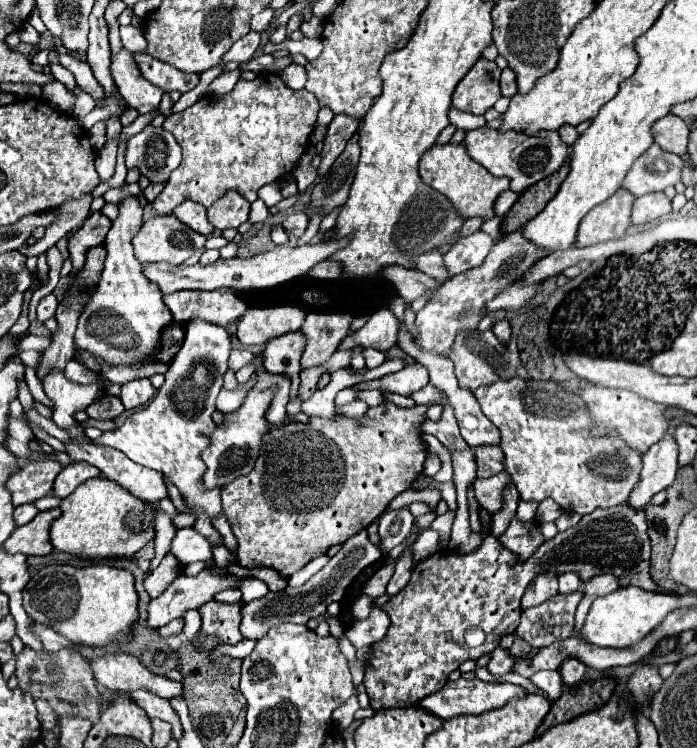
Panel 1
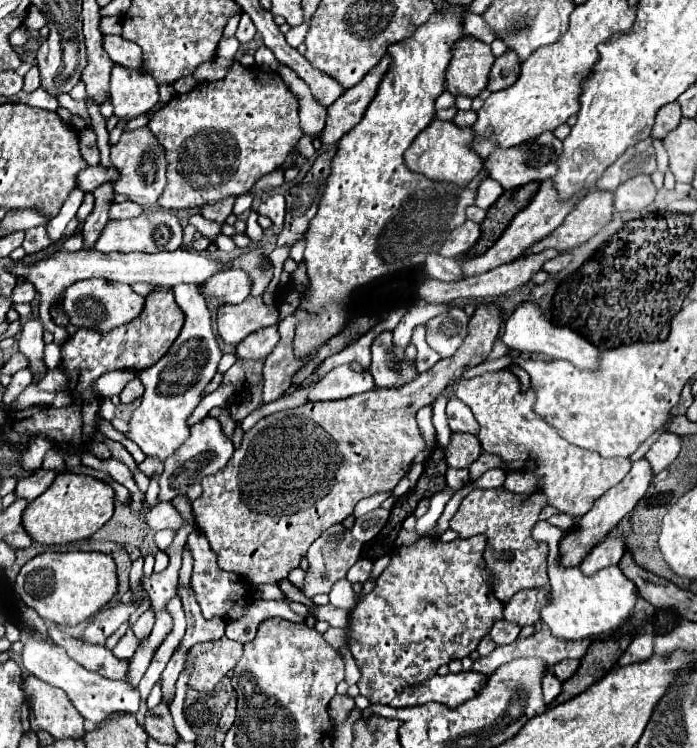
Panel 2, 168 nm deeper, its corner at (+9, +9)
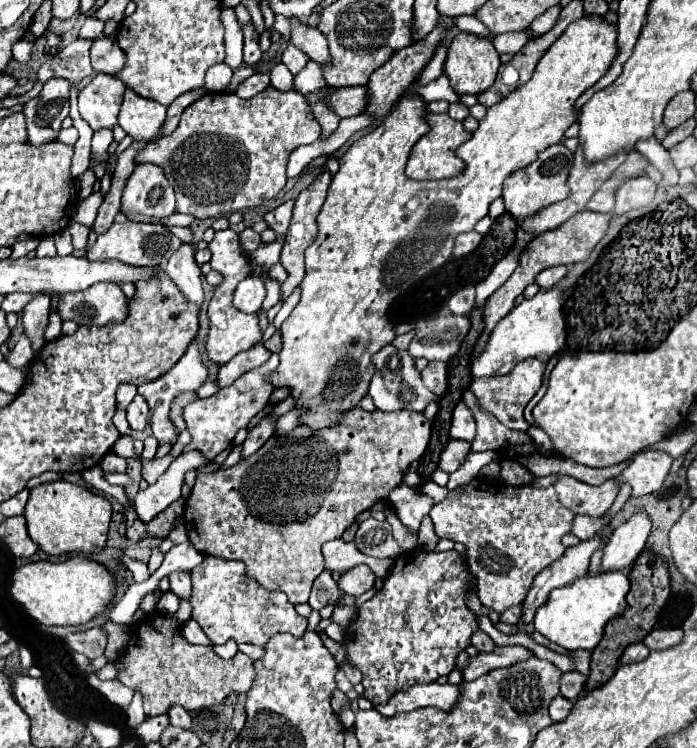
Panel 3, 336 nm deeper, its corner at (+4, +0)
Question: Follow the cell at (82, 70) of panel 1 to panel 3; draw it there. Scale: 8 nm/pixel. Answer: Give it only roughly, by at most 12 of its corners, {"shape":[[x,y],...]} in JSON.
{"shape":[[101,192],[81,200],[73,220],[91,228],[103,200]]}

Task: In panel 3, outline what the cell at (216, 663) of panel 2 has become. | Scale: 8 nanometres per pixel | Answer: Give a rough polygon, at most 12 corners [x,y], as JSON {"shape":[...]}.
{"shape":[[175,614],[129,628],[117,680],[147,716],[247,694],[249,656],[189,644]]}

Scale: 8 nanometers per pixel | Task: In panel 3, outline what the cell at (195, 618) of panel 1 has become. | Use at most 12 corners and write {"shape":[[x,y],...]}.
{"shape":[[167,592],[159,610],[175,614],[179,608],[179,598]]}

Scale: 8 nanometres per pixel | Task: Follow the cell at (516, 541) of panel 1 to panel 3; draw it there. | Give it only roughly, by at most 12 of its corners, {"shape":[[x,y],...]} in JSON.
{"shape":[[481,476],[429,516],[467,546],[483,606],[521,604],[563,556],[553,486]]}

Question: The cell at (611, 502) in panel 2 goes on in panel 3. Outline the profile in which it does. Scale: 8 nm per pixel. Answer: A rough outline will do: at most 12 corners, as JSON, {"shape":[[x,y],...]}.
{"shape":[[599,536],[567,552],[533,580],[517,628],[533,622],[553,588],[587,574]]}

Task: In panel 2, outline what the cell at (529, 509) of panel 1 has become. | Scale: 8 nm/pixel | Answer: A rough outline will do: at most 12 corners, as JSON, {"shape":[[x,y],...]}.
{"shape":[[526,473],[506,477],[504,489],[530,495],[538,481]]}

